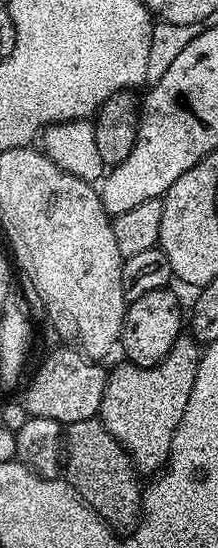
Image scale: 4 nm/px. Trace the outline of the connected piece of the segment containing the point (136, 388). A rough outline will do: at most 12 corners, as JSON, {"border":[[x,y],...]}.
{"border":[[202,345],[106,375],[99,419],[138,473],[160,473]]}

